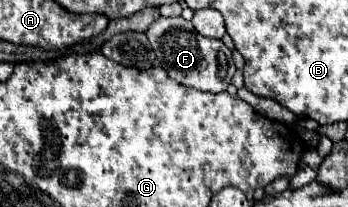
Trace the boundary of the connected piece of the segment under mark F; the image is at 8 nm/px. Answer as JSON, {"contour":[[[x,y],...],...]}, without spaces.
{"contour":[[[158,18],[148,30],[146,36],[150,40],[152,50],[156,52],[158,62],[168,72],[168,76],[184,86],[202,90],[202,92],[224,92],[226,86],[232,82],[236,66],[232,62],[232,52],[224,46],[222,40],[200,36],[192,22],[178,18]]]}

